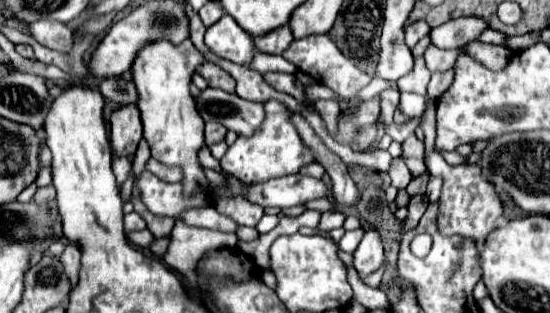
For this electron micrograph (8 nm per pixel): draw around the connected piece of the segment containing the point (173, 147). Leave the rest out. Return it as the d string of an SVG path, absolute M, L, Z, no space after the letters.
M168 39L146 43L134 57L132 81L138 91L138 109L144 123L144 139L150 143L152 157L166 165L180 165L184 169L184 191L196 193L208 189L208 181L198 163L198 149L204 145L204 121L190 95L190 83L196 69L206 61L204 53L194 47L190 39L180 45Z

